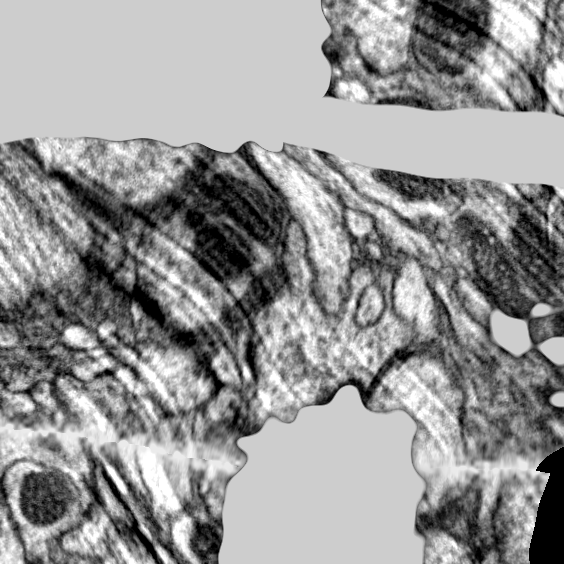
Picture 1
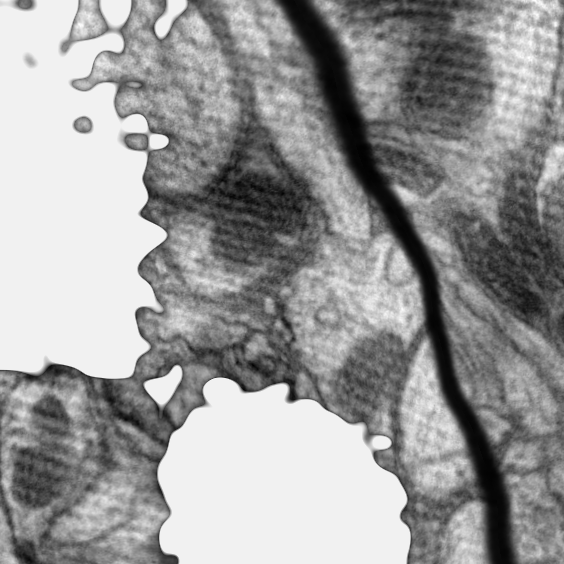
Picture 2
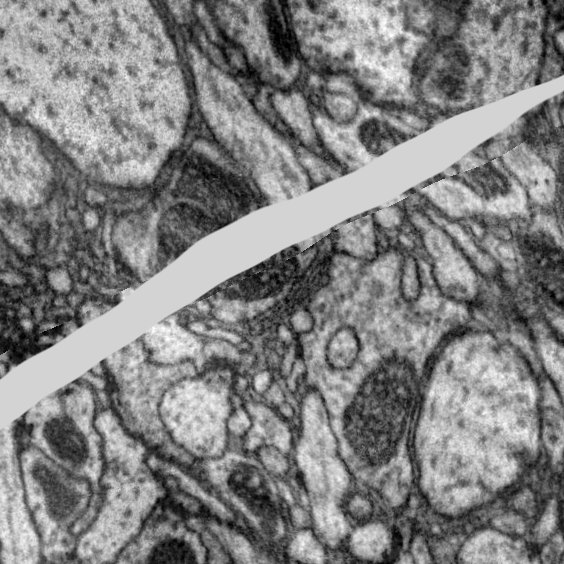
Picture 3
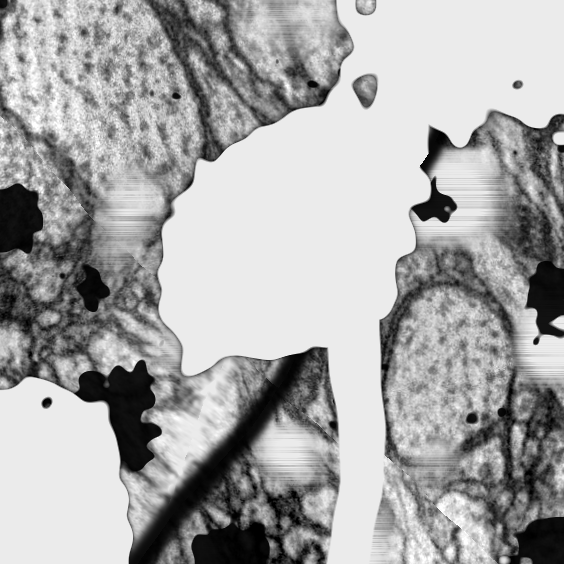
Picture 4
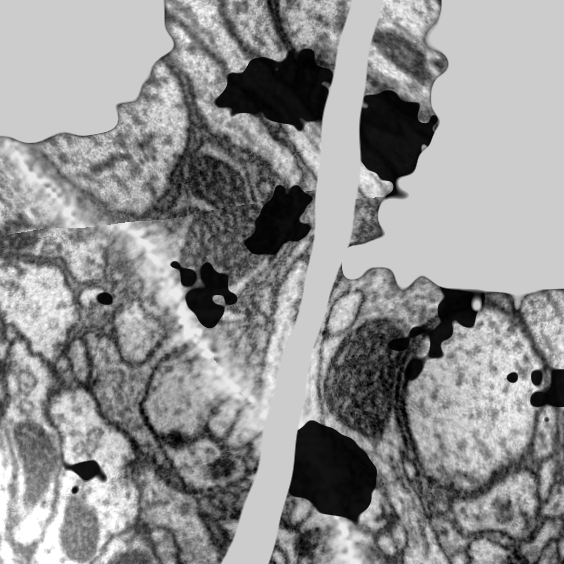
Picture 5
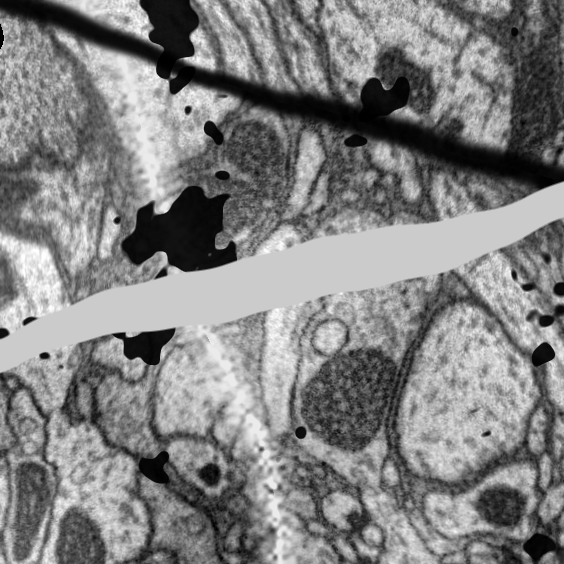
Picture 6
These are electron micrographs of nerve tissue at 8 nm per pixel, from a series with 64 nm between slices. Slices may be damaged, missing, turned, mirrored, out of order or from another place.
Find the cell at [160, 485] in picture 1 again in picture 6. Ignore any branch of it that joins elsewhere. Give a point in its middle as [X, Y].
[193, 380]

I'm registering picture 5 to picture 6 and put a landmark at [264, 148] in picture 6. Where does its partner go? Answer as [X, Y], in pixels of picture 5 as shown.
[226, 180]

